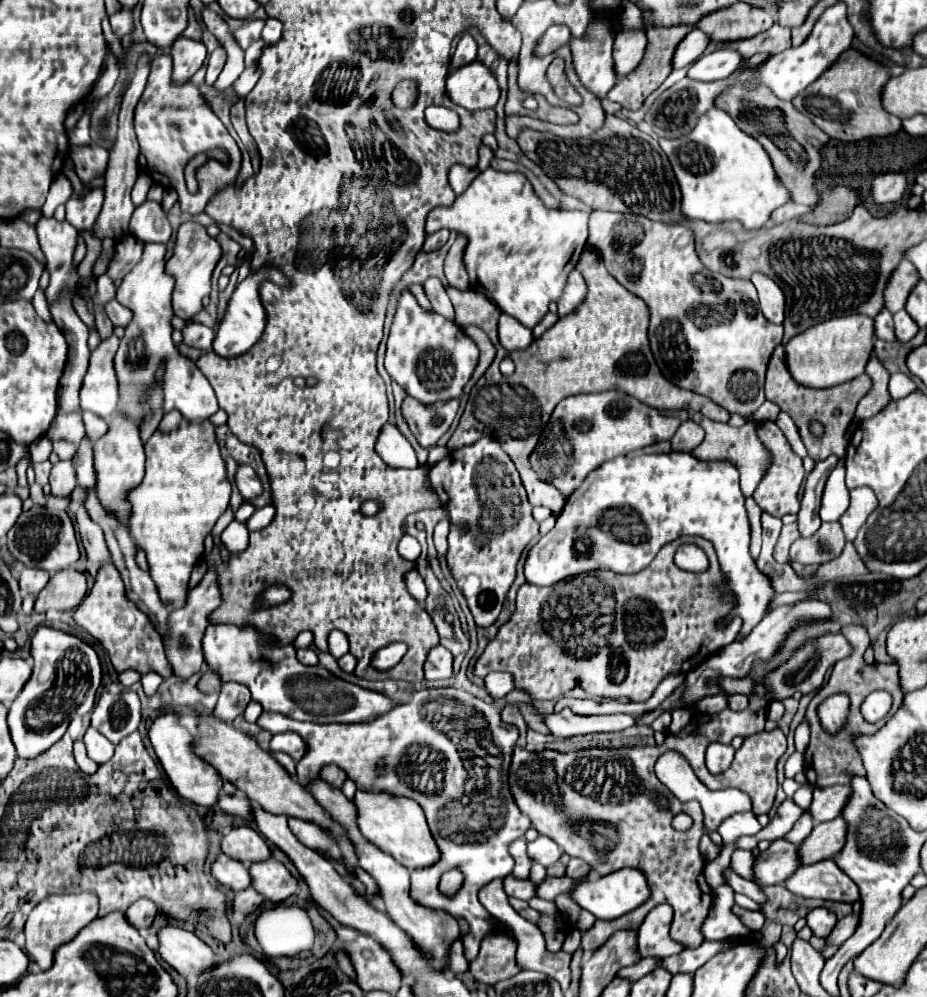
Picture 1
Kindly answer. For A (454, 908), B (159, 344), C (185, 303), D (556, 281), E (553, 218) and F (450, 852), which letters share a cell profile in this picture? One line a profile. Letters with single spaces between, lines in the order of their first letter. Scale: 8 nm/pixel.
A F
B
C
D E

